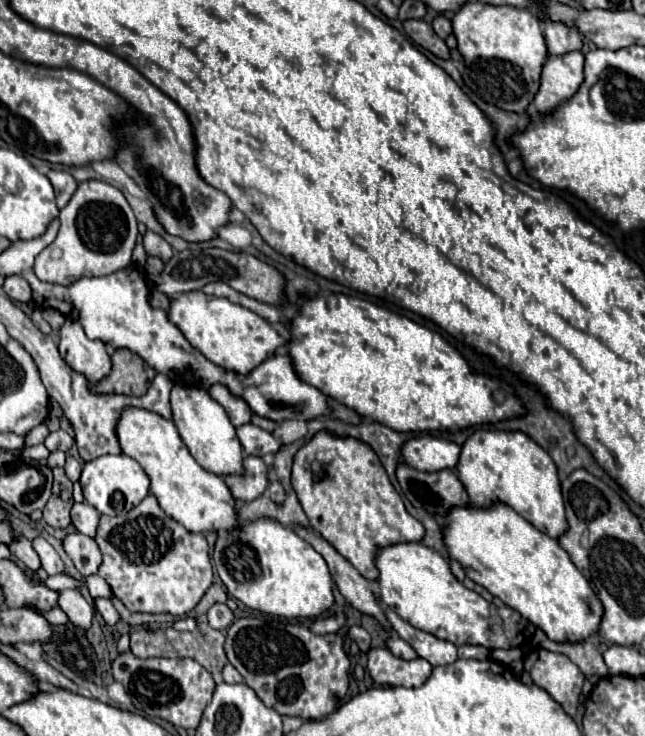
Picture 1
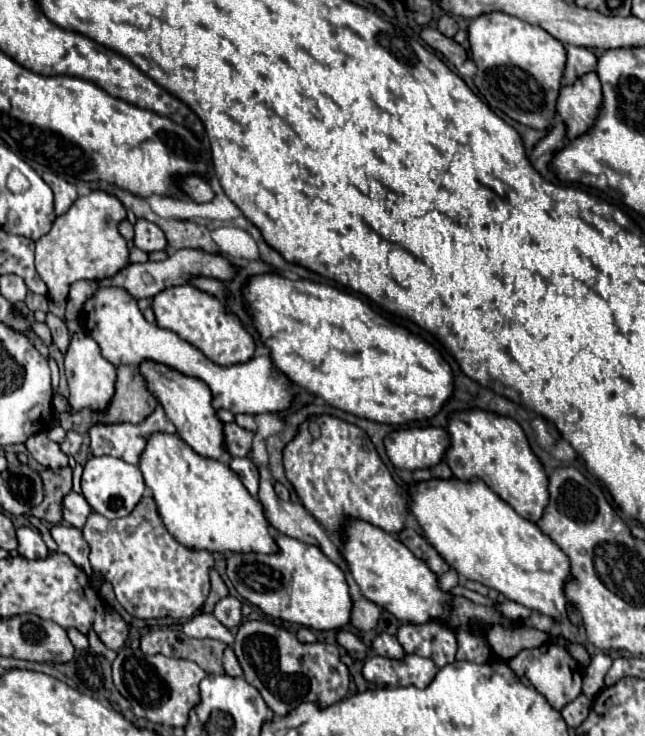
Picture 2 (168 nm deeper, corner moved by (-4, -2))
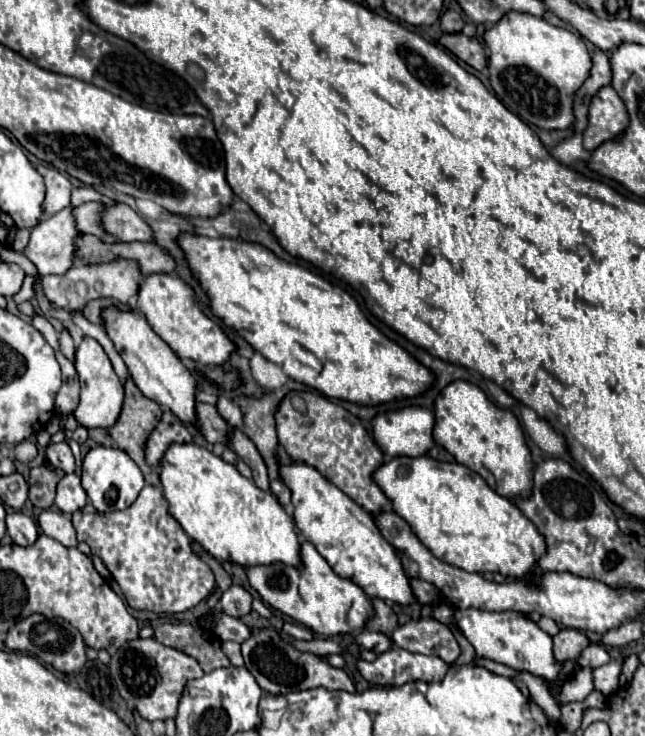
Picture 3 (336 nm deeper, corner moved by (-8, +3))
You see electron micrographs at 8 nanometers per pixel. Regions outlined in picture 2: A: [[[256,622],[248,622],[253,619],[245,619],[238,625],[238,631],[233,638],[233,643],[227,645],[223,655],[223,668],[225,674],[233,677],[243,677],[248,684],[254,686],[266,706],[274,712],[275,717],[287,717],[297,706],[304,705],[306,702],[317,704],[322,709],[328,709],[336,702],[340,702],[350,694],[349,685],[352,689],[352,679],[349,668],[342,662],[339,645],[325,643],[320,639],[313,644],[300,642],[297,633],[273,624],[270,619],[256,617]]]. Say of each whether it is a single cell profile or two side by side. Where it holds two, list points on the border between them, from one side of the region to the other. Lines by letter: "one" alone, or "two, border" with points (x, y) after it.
A: two, border (231, 645), (230, 648), (241, 667), (243, 676)

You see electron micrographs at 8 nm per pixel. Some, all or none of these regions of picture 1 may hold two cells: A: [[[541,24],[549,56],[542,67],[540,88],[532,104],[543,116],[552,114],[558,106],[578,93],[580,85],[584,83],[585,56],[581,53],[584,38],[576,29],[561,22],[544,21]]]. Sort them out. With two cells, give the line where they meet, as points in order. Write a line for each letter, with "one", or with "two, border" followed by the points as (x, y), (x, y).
A: two, border (580, 51), (574, 50), (563, 55), (549, 55)

